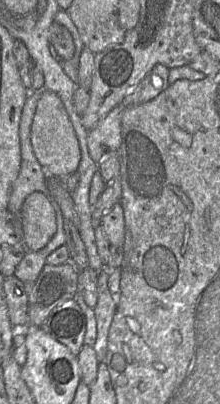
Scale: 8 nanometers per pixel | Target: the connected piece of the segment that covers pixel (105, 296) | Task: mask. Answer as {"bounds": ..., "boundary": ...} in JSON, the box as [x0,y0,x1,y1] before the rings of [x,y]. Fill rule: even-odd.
{"bounds":[92,266,117,362],"boundary":[[[105,266],[97,279],[97,303],[94,312],[97,320],[97,339],[92,346],[100,362],[106,354],[109,329],[117,309],[117,302],[109,290],[109,277],[114,269]]]}

